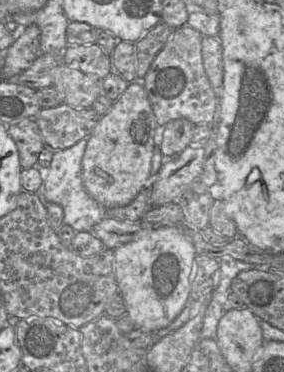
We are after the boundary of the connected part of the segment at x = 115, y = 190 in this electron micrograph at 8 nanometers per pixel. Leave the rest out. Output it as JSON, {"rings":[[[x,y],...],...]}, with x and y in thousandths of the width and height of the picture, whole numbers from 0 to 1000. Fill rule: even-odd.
{"rings":[[[504,215],[454,223],[387,298],[356,312],[306,374],[289,425],[289,481],[310,522],[366,562],[454,548],[514,500],[532,468],[553,339]]]}

